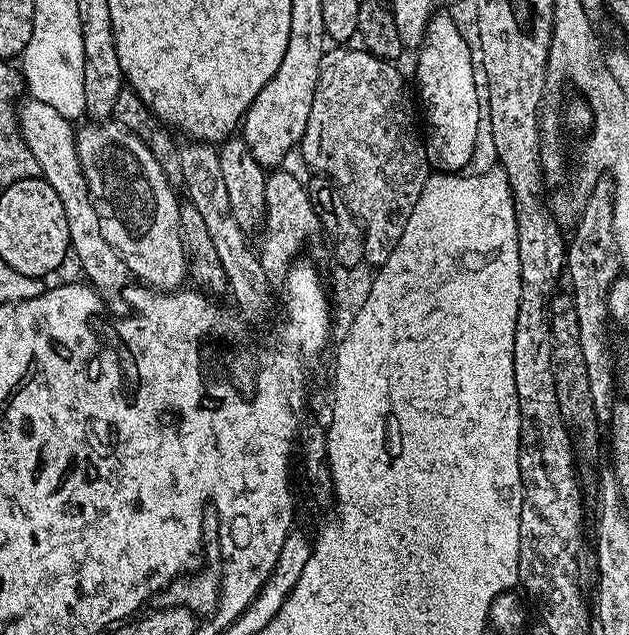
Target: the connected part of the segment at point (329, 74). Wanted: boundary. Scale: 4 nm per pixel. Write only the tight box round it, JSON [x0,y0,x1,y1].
[299,47,431,267]

